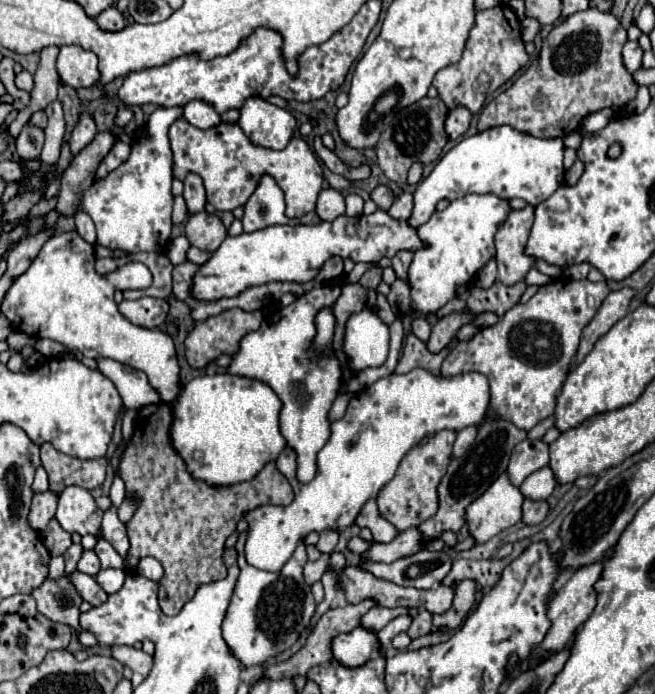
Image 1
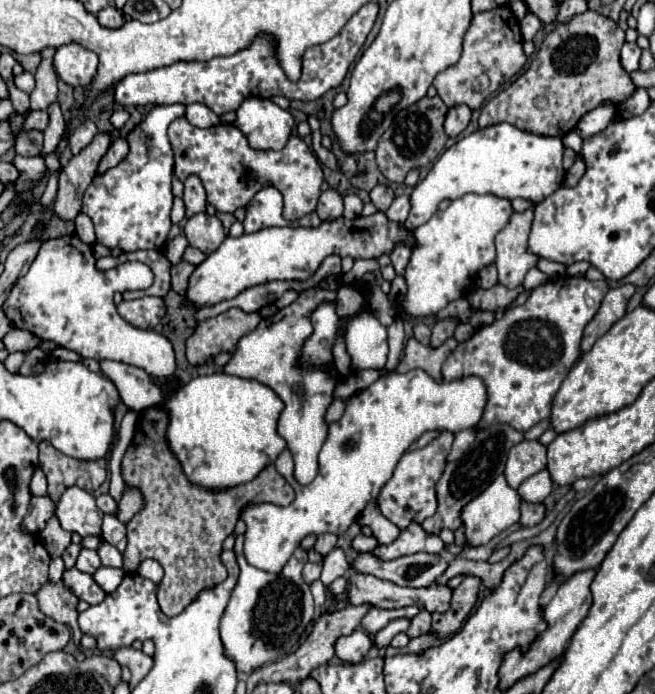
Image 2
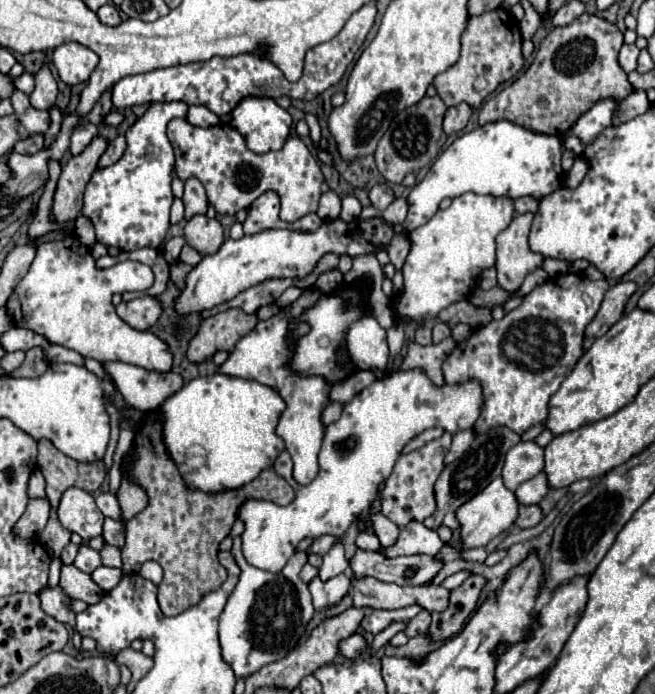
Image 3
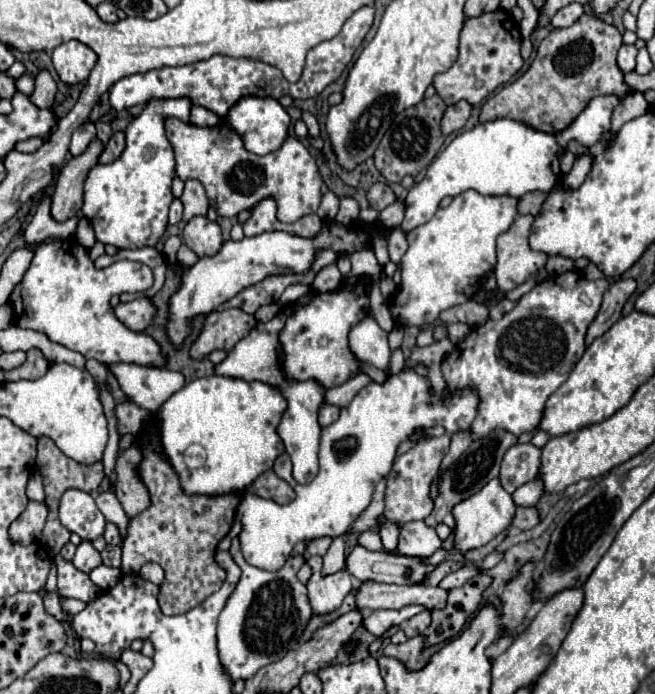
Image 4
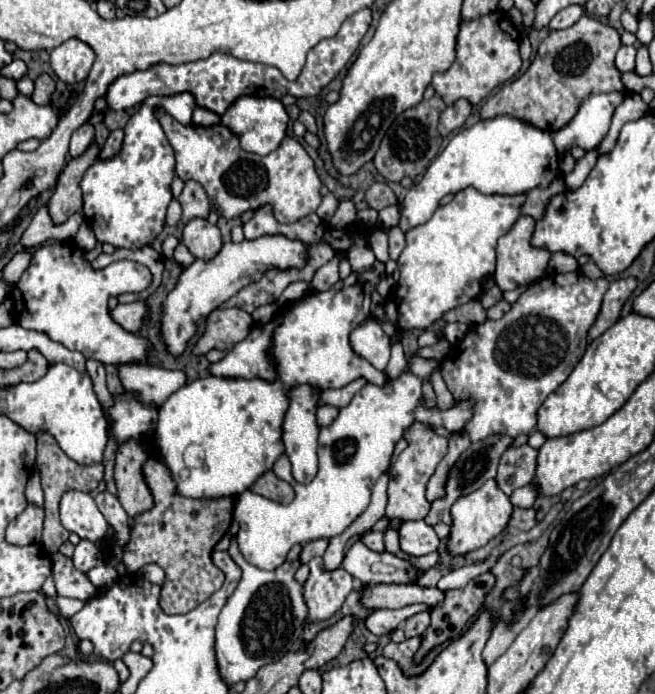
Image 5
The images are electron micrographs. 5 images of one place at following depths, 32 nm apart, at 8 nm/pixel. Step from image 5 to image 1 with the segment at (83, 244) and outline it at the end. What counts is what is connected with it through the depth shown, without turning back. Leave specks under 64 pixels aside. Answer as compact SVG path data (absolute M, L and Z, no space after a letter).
M78 210L78 212L76 212L76 230L78 230L78 234L80 234L86 242L96 244L96 228L94 228L94 224L92 224L92 218L90 218L84 210Z

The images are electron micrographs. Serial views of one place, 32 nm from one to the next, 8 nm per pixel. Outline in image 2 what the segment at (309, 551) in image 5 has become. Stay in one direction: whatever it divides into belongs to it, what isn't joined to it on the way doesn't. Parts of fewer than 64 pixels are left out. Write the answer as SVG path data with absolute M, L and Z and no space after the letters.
M320 534L320 536L318 536L318 540L316 540L314 550L316 550L316 552L320 552L322 556L326 556L330 550L334 550L336 540L338 540L338 536L336 536L336 534Z

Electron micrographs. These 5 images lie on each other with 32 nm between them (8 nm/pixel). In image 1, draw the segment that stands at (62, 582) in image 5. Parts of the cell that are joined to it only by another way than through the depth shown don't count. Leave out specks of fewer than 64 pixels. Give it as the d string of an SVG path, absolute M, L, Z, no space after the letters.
M74 572L72 582L74 582L76 590L82 594L82 598L86 602L90 602L92 606L100 606L100 604L104 604L104 600L108 600L108 594L100 588L96 578L92 578L88 574L82 574L82 572Z

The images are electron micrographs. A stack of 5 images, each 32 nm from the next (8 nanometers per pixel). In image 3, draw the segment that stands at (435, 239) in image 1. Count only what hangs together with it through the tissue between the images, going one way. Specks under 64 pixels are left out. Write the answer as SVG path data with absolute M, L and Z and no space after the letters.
M464 194L452 200L450 208L438 210L424 226L408 234L410 254L402 268L404 292L396 298L396 314L416 322L426 322L438 316L440 310L452 302L464 300L476 288L482 270L494 266L496 248L494 238L514 218L510 198Z

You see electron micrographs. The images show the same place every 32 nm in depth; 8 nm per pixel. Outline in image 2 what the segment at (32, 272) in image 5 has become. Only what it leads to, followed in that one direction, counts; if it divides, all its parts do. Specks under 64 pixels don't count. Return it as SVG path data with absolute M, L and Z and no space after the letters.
M66 234L62 238L52 238L46 240L36 256L36 260L32 262L30 270L26 272L26 276L22 276L10 290L8 300L4 302L2 310L8 316L8 320L14 324L14 328L20 330L28 330L34 336L42 338L42 340L52 340L56 344L60 344L62 348L74 350L84 358L94 358L94 360L118 360L136 368L146 370L152 380L156 384L162 386L164 390L164 400L170 400L176 392L176 388L172 386L176 382L176 358L174 358L174 348L172 342L154 332L154 330L142 330L136 328L132 324L128 324L118 312L116 312L116 304L112 300L114 292L124 292L124 290L144 290L152 284L152 270L142 264L142 262L124 262L120 266L120 286L116 286L116 276L118 272L112 270L108 274L98 272L94 266L94 254L92 254L92 246L82 242L76 234Z

